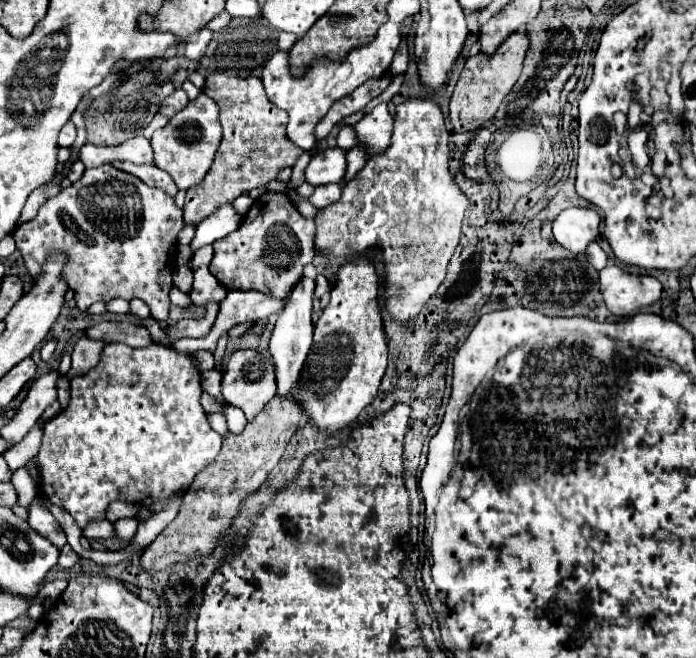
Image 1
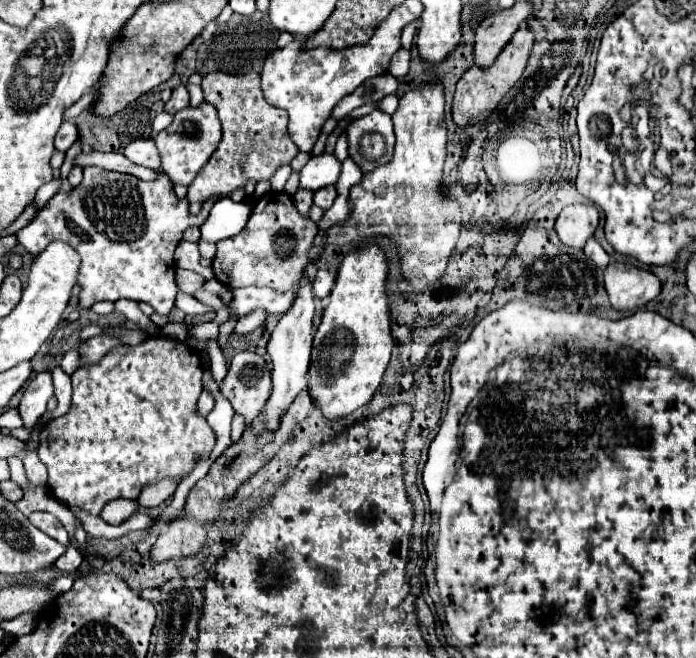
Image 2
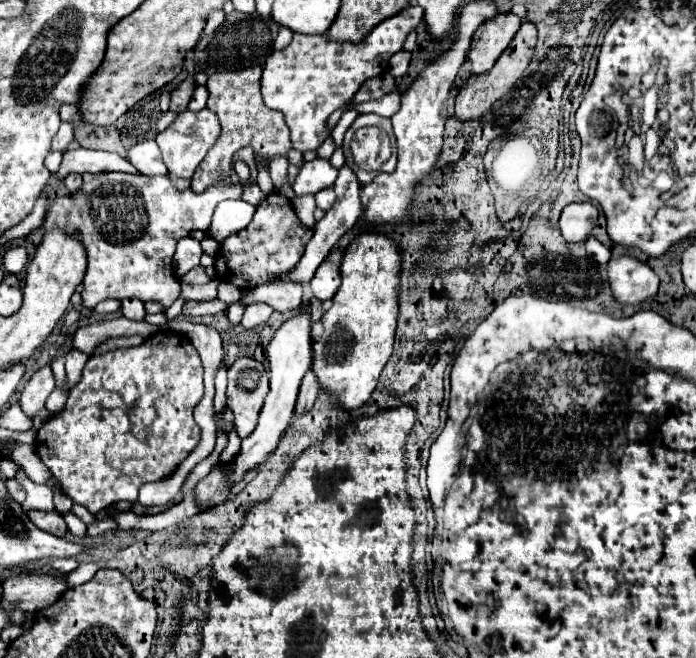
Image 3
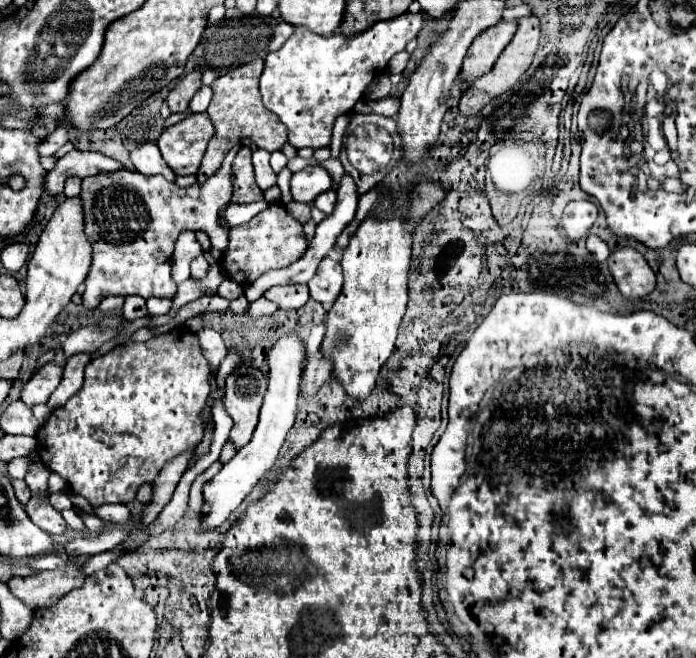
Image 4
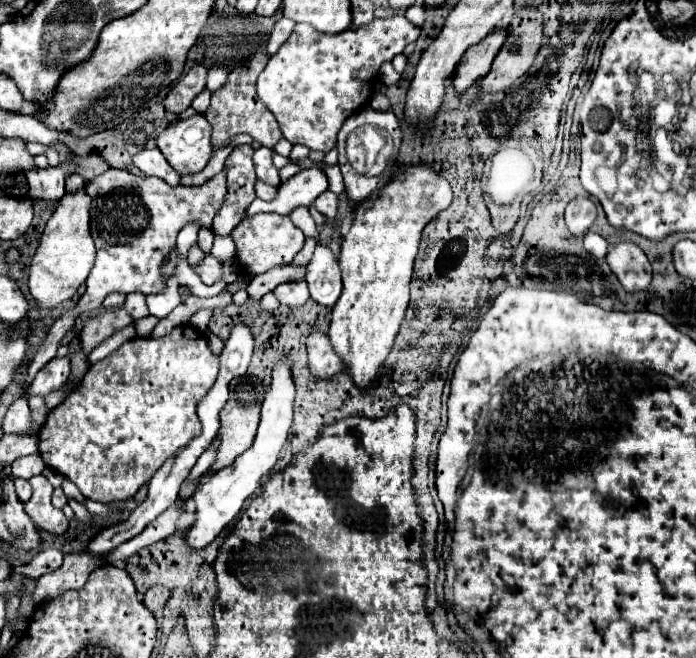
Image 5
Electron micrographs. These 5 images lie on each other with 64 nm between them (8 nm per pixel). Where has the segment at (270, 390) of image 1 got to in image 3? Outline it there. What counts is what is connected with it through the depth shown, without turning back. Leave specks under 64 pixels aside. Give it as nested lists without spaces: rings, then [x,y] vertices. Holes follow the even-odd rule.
[[[242,356],[228,368],[228,408],[234,412],[234,426],[246,438],[258,422],[258,414],[268,394],[268,372],[262,362]]]

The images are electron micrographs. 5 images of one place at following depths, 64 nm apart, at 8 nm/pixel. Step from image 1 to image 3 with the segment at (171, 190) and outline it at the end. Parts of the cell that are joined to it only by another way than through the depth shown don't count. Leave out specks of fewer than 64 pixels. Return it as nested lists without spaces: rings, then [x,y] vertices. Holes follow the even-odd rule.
[[[78,148],[78,150],[64,152],[64,160],[62,160],[62,166],[56,172],[56,176],[60,180],[64,180],[70,172],[84,174],[84,172],[114,172],[114,170],[128,172],[128,174],[140,174],[126,158],[122,158],[118,154]]]

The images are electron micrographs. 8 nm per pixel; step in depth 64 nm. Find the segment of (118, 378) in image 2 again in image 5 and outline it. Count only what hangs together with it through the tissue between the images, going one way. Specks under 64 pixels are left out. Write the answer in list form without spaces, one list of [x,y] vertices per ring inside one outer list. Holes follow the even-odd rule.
[[[190,324],[176,326],[162,338],[128,340],[104,360],[92,364],[76,392],[48,414],[44,428],[38,432],[40,456],[48,468],[74,482],[88,500],[106,504],[130,500],[142,484],[148,484],[164,460],[200,436],[196,404],[208,394],[216,374],[218,358],[210,352],[204,334]]]

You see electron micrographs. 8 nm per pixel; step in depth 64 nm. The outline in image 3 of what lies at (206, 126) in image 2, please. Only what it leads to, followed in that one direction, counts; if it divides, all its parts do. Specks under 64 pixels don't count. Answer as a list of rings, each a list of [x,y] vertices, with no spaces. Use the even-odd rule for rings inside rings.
[[[208,108],[200,110],[200,112],[192,112],[192,110],[184,110],[176,116],[176,120],[156,136],[156,144],[160,146],[164,164],[168,168],[168,174],[172,178],[186,178],[190,180],[194,170],[200,166],[200,162],[204,160],[204,156],[208,154],[208,148],[212,148],[212,144],[216,142],[216,136],[220,136],[220,124],[216,120],[216,114]]]

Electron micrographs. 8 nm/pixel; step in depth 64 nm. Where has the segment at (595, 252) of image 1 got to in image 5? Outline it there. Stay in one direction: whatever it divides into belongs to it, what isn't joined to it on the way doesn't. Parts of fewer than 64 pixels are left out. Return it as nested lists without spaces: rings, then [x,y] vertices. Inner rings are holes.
[[[588,232],[588,234],[586,234],[586,238],[584,238],[584,248],[586,248],[596,260],[606,258],[606,252],[608,252],[606,240],[604,240],[600,234],[596,234],[596,232]]]

